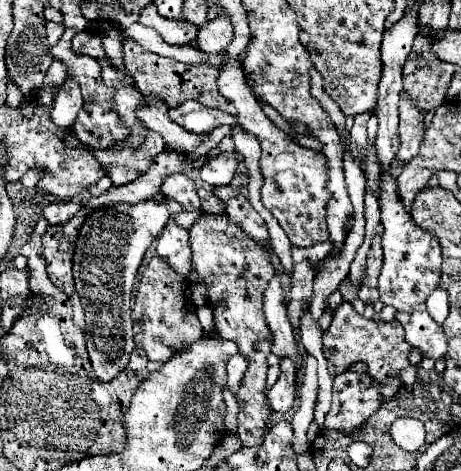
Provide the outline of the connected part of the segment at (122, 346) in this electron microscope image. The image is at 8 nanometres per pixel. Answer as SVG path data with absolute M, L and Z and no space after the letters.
M160 197L140 201L136 205L120 203L92 211L82 227L74 251L74 283L86 311L86 349L96 377L112 381L128 363L134 349L130 299L138 267L148 245L160 235L170 219L170 209Z

